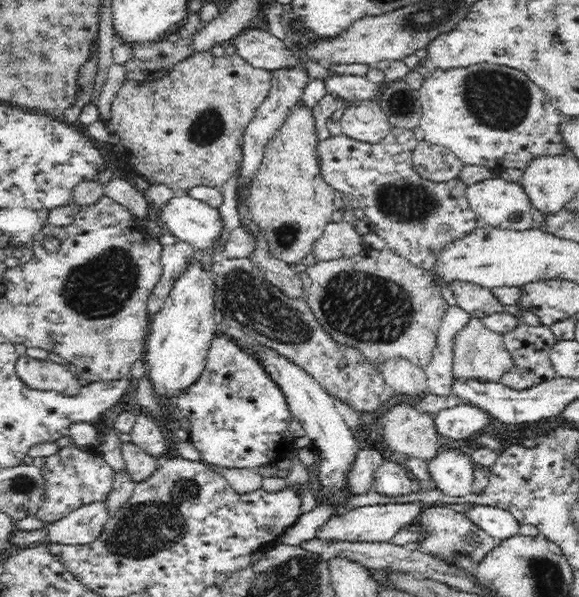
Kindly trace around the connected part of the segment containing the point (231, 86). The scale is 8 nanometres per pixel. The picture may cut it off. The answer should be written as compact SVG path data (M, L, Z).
M195 51L194 54L187 58L187 60L176 64L175 68L167 76L162 79L147 83L146 85L135 84L135 81L125 79L117 95L113 98L111 105L111 117L110 122L107 125L108 130L111 132L111 140L107 143L109 149L112 149L116 156L120 157L134 172L145 176L150 181L161 182L170 186L181 193L185 188L191 188L191 186L207 186L213 188L219 188L229 180L229 178L235 173L239 163L243 160L243 133L249 124L249 121L253 118L253 114L272 87L272 71L268 71L262 68L257 68L252 64L249 64L247 60L241 56L235 54L213 56L211 51Z

